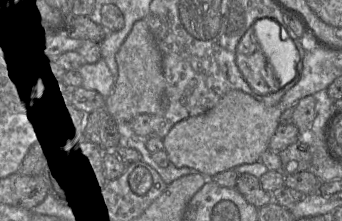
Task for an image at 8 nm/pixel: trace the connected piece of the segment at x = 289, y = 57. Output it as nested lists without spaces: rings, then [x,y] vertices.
[[[272,18],[258,19],[236,47],[236,64],[246,82],[258,94],[278,91],[293,81],[300,70],[299,51],[285,27]]]

